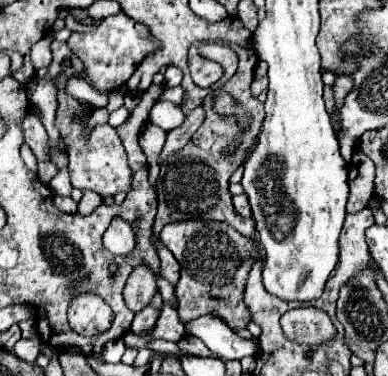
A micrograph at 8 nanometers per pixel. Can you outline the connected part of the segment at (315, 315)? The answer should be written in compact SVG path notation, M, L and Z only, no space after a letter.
M321 308L289 310L281 318L281 328L287 340L305 346L327 344L337 336L337 328L333 326L329 314Z

